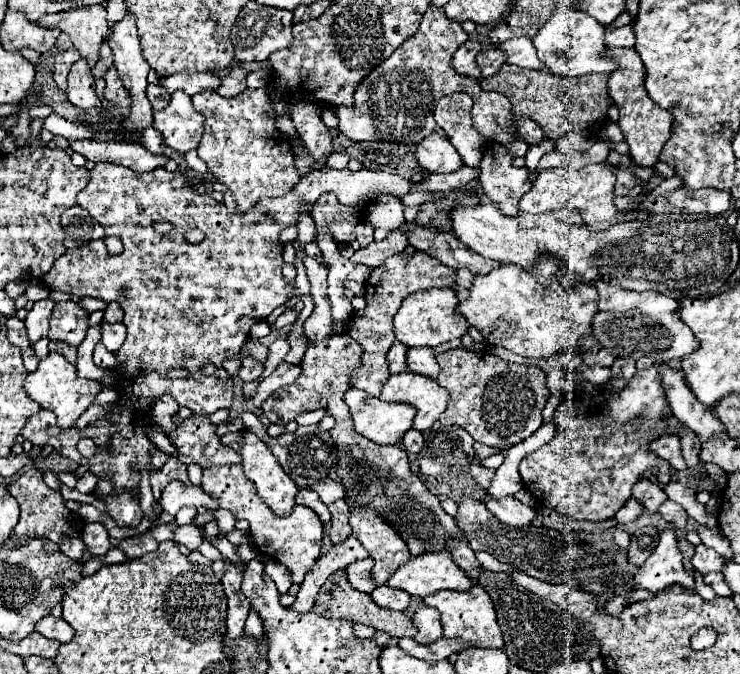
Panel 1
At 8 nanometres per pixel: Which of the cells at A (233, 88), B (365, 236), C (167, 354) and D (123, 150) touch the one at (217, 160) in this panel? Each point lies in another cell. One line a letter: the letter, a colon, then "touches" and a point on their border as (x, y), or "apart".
A: touches (230, 97)
B: apart
C: touches (270, 197)
D: apart

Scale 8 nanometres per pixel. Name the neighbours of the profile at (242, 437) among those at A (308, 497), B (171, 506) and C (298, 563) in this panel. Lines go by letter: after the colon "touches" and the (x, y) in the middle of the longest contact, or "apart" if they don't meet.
A: touches (295, 496)
B: apart
C: touches (261, 497)

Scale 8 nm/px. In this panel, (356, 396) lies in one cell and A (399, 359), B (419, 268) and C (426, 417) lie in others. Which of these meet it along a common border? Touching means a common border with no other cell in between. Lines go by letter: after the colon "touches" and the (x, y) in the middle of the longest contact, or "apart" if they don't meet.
A: apart
B: touches (365, 391)
C: touches (403, 403)

